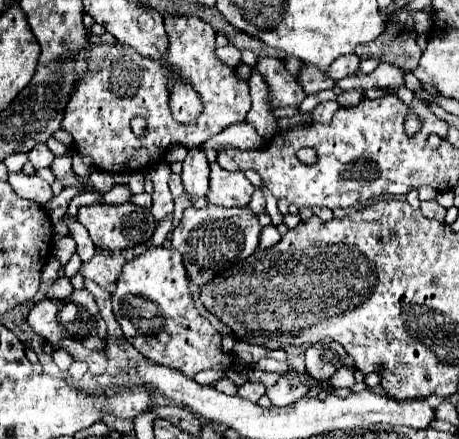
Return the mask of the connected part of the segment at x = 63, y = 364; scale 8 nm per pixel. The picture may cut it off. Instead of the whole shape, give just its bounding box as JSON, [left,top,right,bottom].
[52,348,74,370]

